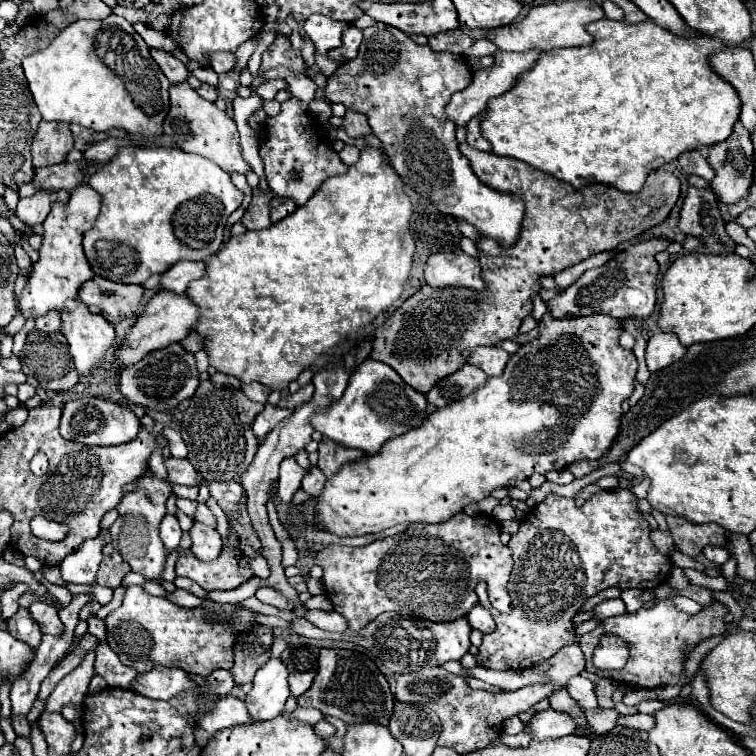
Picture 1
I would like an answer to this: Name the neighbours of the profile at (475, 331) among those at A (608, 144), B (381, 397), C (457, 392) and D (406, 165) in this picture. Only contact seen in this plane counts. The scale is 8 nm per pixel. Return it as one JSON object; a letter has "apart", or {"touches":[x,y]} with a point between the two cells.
{"A":{"touches":[591,183]},"B":{"touches":[398,375]},"C":{"touches":[444,376]},"D":{"touches":[498,191]}}

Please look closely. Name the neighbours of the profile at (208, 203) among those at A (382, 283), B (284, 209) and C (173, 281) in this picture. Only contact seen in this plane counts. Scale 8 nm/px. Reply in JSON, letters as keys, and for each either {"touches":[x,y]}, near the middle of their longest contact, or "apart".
{"A":{"touches":[214,254]},"B":"apart","C":{"touches":[184,260]}}

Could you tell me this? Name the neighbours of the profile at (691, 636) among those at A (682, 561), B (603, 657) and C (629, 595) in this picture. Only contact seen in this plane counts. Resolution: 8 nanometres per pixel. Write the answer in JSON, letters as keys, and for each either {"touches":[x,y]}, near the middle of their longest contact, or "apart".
{"A":"apart","B":{"touches":[598,644]},"C":{"touches":[634,611]}}

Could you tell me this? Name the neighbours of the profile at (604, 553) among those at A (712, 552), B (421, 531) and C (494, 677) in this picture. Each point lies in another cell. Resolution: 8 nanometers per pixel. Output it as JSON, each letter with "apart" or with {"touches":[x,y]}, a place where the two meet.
{"A":"apart","B":{"touches":[507,583]},"C":{"touches":[504,670]}}

